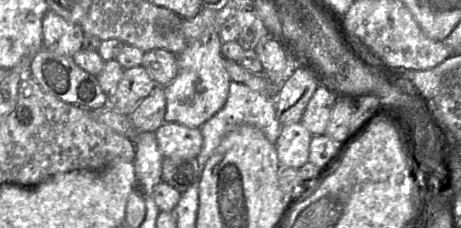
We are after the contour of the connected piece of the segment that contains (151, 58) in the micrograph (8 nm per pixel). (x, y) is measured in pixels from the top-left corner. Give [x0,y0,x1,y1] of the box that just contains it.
[141,48,177,86]

